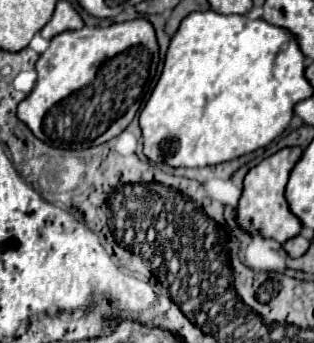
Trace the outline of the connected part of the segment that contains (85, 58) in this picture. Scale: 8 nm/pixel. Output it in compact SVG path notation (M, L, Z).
M133 19L125 23L112 23L107 27L83 27L79 31L65 31L51 39L45 53L39 55L35 89L19 103L17 117L29 131L43 143L59 149L85 149L101 145L119 133L133 121L141 107L143 87L151 73L151 67L159 61L159 47L155 41L153 25L147 19Z

